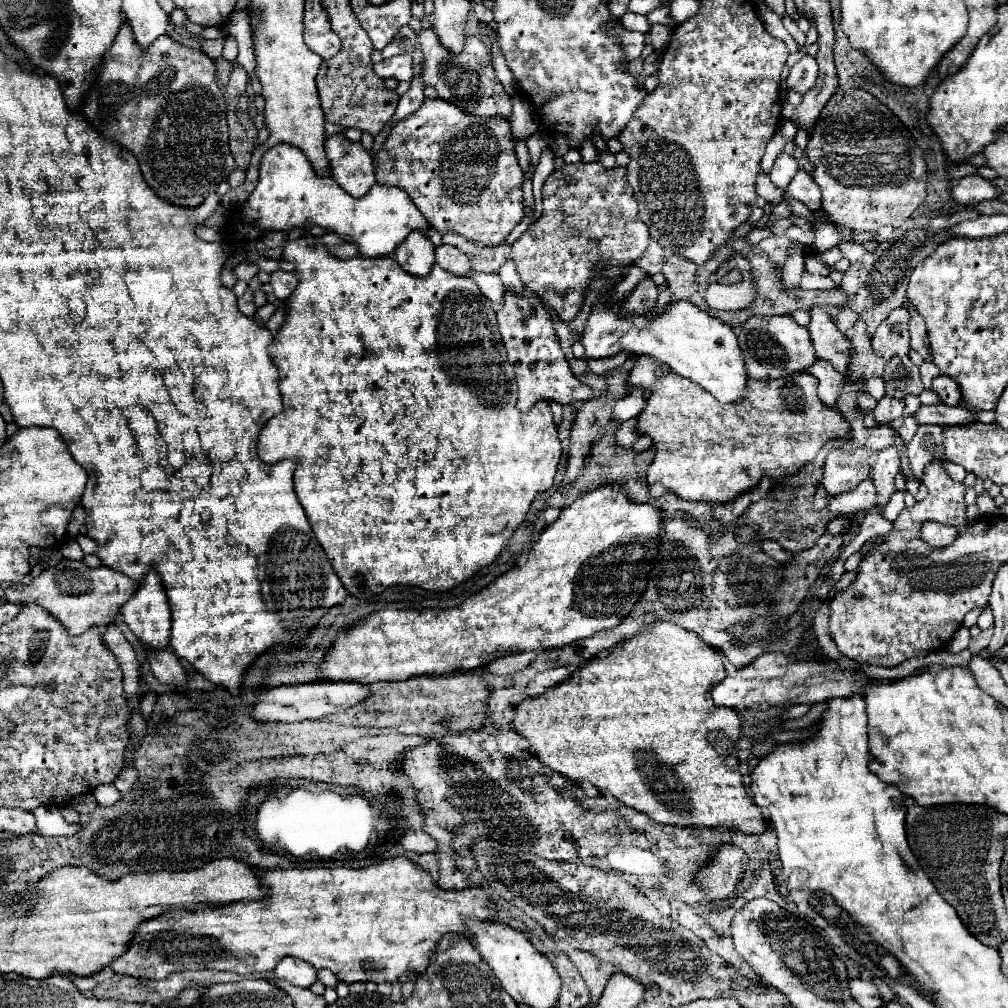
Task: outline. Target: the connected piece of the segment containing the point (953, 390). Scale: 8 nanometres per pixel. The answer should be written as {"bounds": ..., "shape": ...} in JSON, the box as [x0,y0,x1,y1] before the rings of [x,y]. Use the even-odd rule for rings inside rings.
{"bounds":[931,376,961,406],"shape":[[[937,376],[935,380],[933,380],[933,386],[931,386],[939,396],[941,396],[941,400],[945,402],[945,404],[949,404],[949,406],[957,406],[957,402],[961,400],[961,396],[959,396],[959,384],[955,384],[955,380],[951,380],[949,376]]]}

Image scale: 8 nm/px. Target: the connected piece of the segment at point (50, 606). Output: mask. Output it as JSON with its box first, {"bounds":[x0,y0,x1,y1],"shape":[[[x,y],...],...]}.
{"bounds":[5,560,135,634],"shape":[[[63,560],[55,566],[45,568],[39,576],[31,580],[31,584],[25,586],[25,590],[5,590],[5,600],[11,604],[39,604],[57,620],[61,620],[61,624],[71,634],[83,634],[89,626],[107,626],[109,622],[113,622],[115,614],[133,592],[135,580],[123,576],[123,572],[115,572],[107,566],[89,568],[85,562]]]}

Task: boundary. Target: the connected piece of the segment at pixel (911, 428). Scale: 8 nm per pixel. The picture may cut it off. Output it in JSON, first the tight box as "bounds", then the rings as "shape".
{"bounds":[897,420,917,442],"shape":[[[899,420],[899,424],[897,424],[897,432],[901,434],[901,438],[905,442],[909,442],[913,438],[915,430],[917,430],[917,422],[915,420]]]}

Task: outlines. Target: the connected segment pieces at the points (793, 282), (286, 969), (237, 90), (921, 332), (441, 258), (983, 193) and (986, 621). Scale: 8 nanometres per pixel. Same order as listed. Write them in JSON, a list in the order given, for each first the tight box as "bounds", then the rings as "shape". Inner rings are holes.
[{"bounds":[783,242,805,288],"shape":[[[795,242],[789,248],[789,256],[787,256],[787,262],[783,266],[783,286],[797,288],[803,272],[805,272],[803,270],[803,246],[799,242]]]},{"bounds":[275,956,317,988],"shape":[[[285,956],[275,968],[275,976],[279,980],[291,982],[293,986],[309,988],[317,980],[317,970],[311,968],[311,964],[307,964],[305,960],[295,960],[293,956]]]},{"bounds":[227,60,249,96],"shape":[[[233,60],[231,64],[233,64],[233,70],[231,70],[229,84],[227,84],[227,94],[229,94],[229,96],[239,96],[239,94],[243,94],[245,88],[247,88],[249,74],[239,66],[237,60]]]},{"bounds":[905,302,931,360],"shape":[[[907,302],[905,304],[909,310],[909,334],[911,334],[911,348],[917,350],[923,360],[931,360],[931,352],[929,352],[929,344],[927,344],[927,332],[925,332],[925,324],[923,318],[919,316],[919,312],[915,312],[915,308]]]},{"bounds":[435,244,471,276],"shape":[[[441,244],[435,248],[435,256],[437,256],[437,264],[457,276],[469,276],[471,272],[471,264],[469,264],[469,258],[465,252],[461,252],[459,248],[455,246],[447,246],[447,244]]]},{"bounds":[953,174,999,204],"shape":[[[971,174],[971,176],[963,176],[955,186],[953,186],[953,198],[959,204],[977,204],[981,200],[995,200],[999,196],[999,192],[995,190],[995,186],[981,178],[979,174]]]},{"bounds":[977,604,995,630],"shape":[[[987,604],[987,606],[983,608],[979,620],[977,620],[977,626],[979,626],[981,630],[991,628],[991,626],[993,626],[993,620],[995,620],[995,616],[993,616],[993,608],[991,608],[991,604]]]}]

